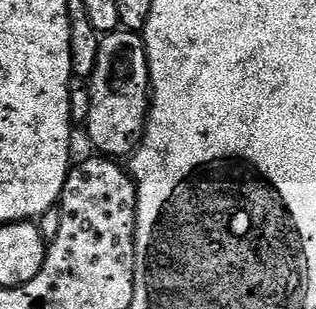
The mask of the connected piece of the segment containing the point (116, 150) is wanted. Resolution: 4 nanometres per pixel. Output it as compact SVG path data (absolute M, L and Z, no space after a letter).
M125 30L105 33L100 39L100 54L96 54L96 70L92 70L88 87L90 105L84 131L93 151L107 158L129 157L146 133L146 117L150 110L150 63L146 57L145 39L139 33Z

